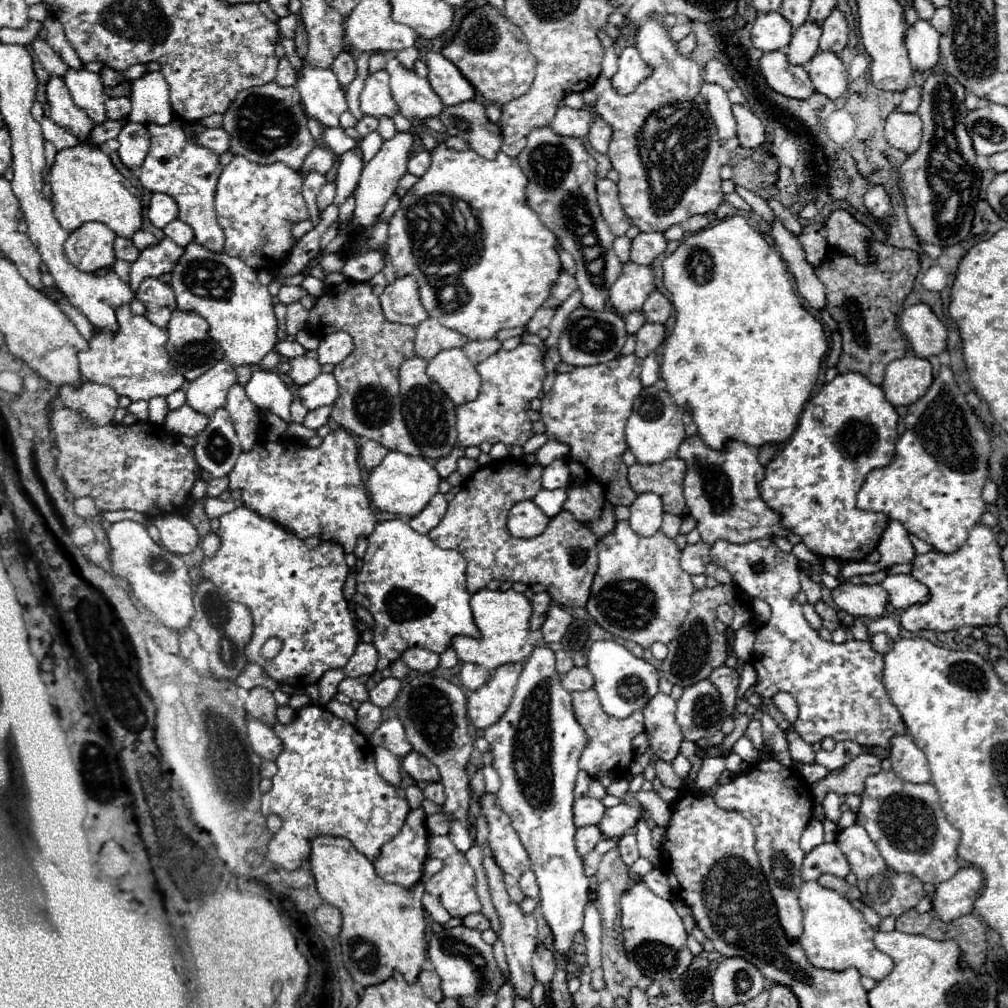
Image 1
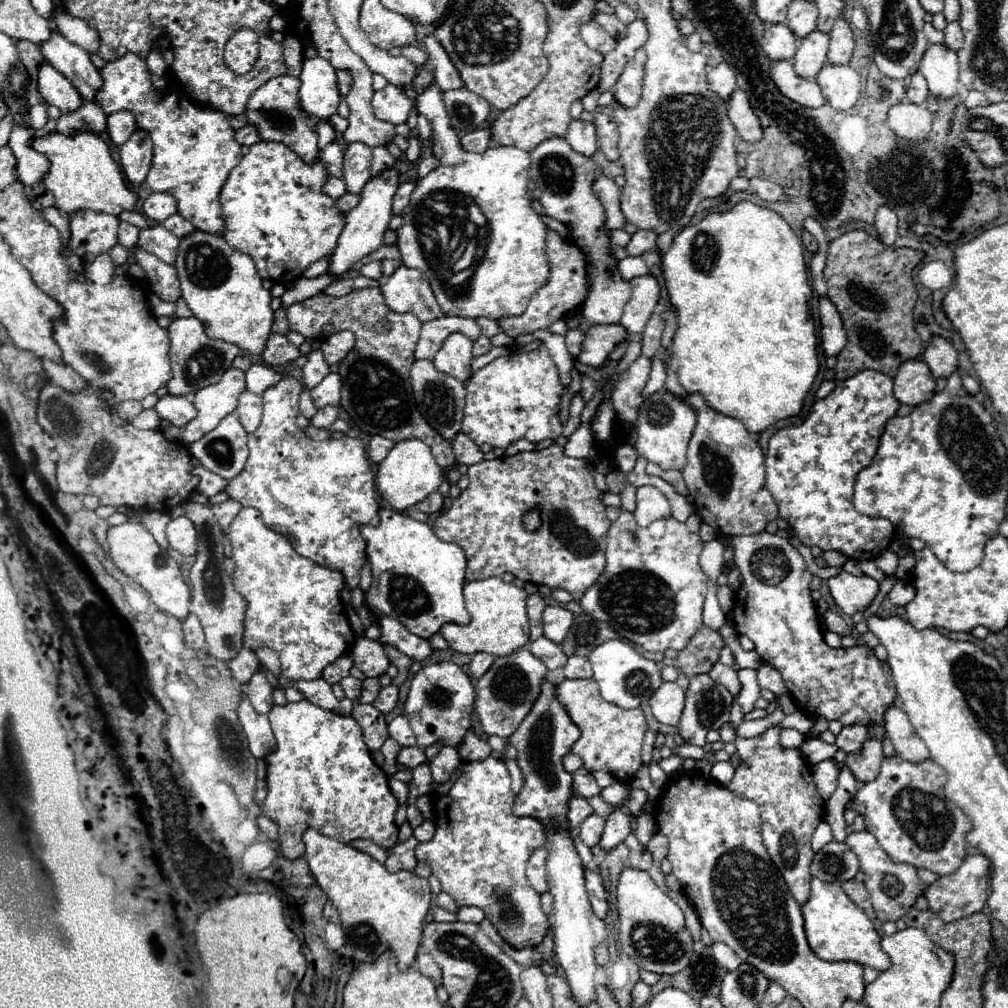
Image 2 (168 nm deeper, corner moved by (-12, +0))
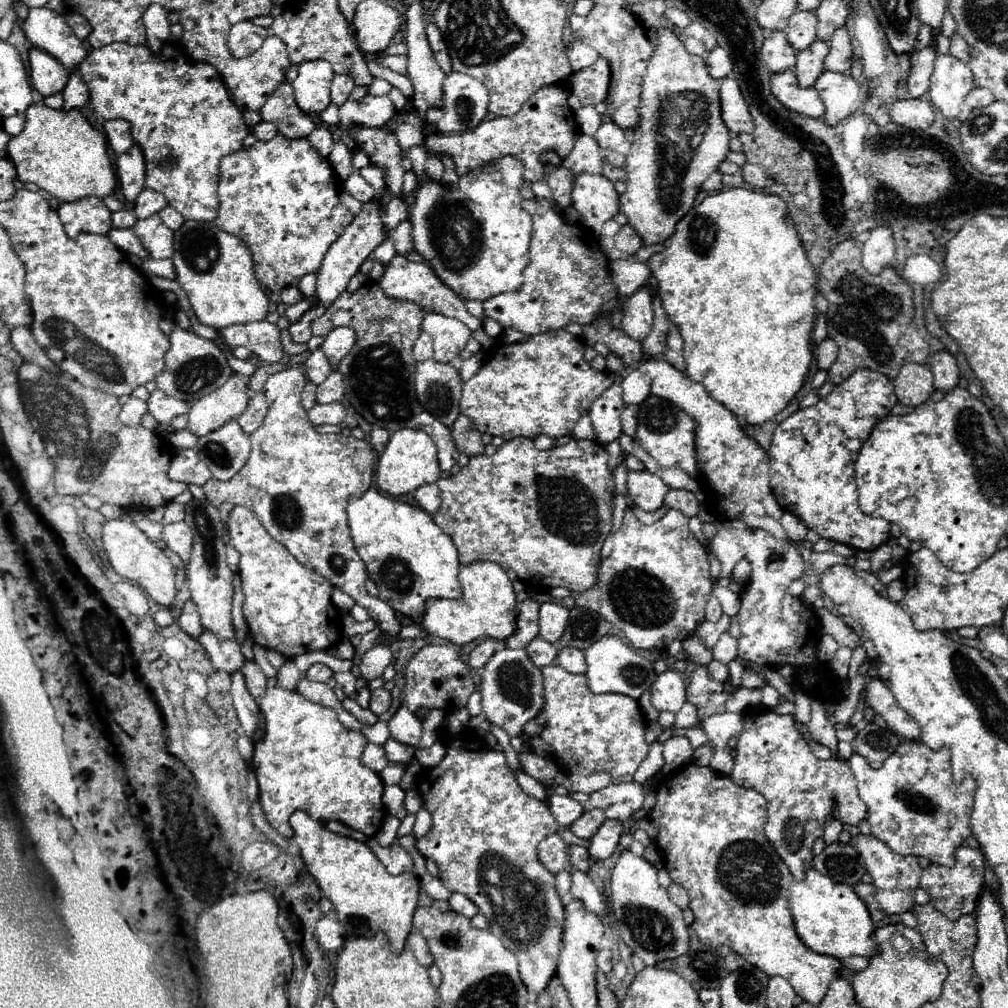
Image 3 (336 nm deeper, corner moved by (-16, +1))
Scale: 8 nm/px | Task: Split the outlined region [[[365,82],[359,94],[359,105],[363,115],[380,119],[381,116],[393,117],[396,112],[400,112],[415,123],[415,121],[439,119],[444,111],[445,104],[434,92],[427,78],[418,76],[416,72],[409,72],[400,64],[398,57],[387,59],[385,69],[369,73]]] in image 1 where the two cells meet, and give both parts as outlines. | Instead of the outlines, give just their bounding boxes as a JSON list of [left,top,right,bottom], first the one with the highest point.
[[385,57,445,122],[359,69,399,119]]

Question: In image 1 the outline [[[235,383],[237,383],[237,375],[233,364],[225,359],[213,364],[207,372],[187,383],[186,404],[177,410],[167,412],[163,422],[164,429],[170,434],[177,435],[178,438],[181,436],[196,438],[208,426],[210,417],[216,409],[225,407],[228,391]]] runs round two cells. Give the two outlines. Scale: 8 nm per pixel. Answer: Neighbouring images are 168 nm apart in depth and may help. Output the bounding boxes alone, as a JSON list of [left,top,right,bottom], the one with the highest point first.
[[186,359,235,417],[163,406,210,438]]

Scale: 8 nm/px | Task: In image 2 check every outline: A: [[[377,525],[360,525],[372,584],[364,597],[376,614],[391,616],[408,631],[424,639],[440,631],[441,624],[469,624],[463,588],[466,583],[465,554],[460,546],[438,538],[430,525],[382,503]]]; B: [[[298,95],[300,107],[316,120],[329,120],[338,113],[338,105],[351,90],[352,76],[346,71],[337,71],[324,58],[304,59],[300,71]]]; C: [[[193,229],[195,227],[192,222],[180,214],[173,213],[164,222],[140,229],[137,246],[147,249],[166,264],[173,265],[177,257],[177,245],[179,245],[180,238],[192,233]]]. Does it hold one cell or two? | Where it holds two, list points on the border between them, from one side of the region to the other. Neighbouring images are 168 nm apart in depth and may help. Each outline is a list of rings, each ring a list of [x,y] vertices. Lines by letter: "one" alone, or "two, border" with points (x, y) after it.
A: one
B: two, border (337, 71), (335, 73), (336, 90), (343, 96)
C: two, border (160, 223), (170, 232), (179, 239)

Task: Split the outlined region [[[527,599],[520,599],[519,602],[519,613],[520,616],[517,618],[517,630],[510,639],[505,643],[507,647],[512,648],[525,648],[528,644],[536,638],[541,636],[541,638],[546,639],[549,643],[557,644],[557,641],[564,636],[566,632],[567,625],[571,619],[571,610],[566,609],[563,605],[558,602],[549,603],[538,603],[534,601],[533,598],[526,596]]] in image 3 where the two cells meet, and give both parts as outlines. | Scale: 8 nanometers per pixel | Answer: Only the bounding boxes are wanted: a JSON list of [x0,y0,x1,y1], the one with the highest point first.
[[505,596,541,648],[539,602,571,644]]

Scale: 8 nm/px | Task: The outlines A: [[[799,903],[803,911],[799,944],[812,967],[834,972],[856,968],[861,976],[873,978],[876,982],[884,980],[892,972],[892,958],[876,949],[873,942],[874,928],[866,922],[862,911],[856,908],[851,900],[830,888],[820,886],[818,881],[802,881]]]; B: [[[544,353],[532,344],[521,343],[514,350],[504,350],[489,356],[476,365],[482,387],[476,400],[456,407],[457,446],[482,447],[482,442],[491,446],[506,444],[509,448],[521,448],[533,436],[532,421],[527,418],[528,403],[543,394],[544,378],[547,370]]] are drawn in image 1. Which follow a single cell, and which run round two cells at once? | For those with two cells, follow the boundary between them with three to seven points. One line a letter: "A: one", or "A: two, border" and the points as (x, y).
A: one
B: one

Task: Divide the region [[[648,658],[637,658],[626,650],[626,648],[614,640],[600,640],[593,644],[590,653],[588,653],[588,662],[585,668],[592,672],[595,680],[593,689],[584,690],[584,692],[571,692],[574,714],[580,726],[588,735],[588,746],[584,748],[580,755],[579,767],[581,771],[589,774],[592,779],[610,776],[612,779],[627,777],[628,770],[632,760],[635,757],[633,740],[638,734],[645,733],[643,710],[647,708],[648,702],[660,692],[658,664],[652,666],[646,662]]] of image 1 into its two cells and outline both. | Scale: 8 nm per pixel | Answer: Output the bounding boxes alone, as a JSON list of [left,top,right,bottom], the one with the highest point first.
[[585,640,661,719],[571,689,645,779]]

